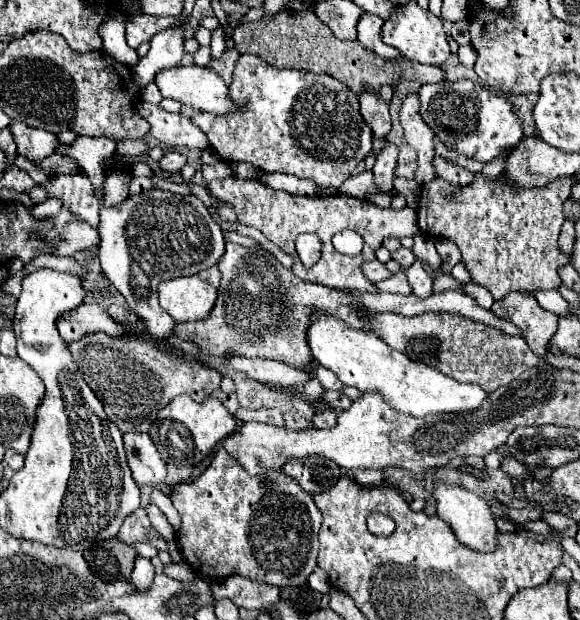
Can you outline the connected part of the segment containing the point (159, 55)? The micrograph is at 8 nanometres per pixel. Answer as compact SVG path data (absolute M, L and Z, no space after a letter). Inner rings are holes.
M184 21L176 27L160 31L150 41L150 51L140 57L140 61L132 67L132 75L136 75L136 83L140 83L140 93L154 79L160 69L176 67L184 57Z

